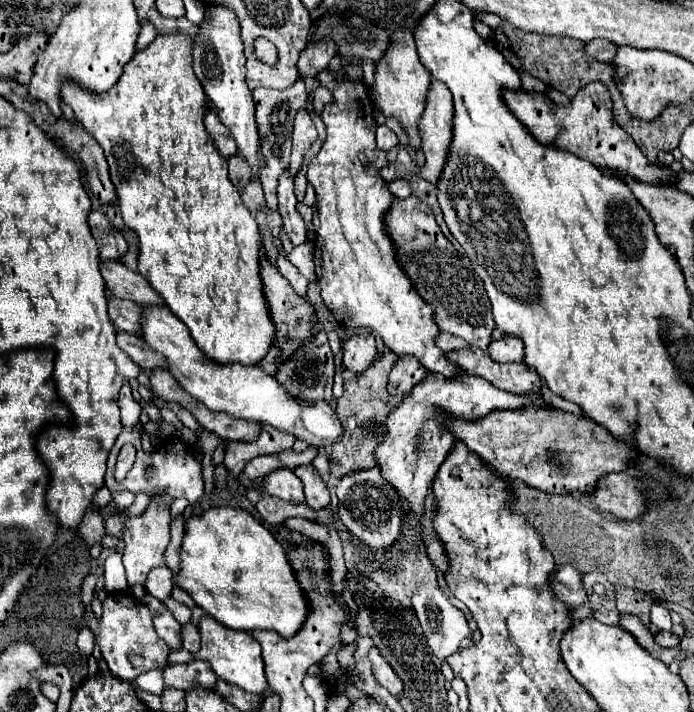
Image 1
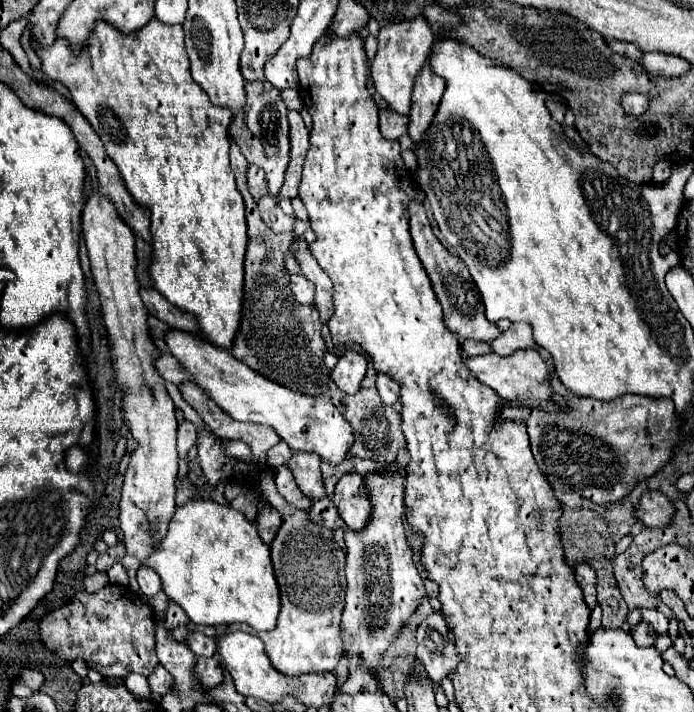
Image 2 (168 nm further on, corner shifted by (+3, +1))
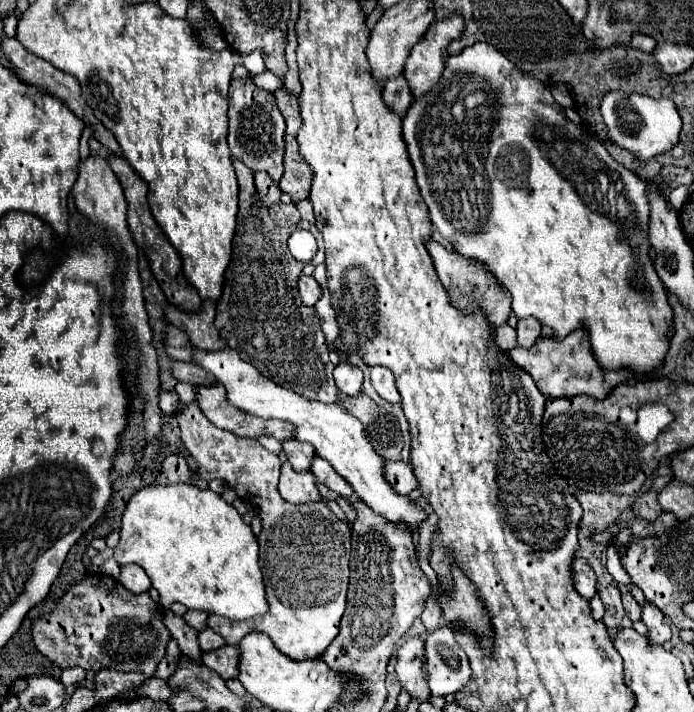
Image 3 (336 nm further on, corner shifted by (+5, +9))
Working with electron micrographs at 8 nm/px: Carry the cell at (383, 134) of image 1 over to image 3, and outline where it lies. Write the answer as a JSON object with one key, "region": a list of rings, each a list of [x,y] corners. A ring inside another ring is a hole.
{"region":[[[395,77],[395,79],[389,79],[385,85],[383,85],[383,101],[385,105],[397,113],[399,117],[405,117],[407,109],[411,107],[413,103],[413,97],[411,97],[411,91],[409,91],[409,85],[405,81],[405,77]]]}

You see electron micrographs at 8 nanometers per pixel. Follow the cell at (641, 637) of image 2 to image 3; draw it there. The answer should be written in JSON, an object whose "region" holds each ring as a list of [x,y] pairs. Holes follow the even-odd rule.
{"region":[[[627,593],[627,595],[623,597],[623,607],[625,607],[627,617],[629,617],[633,623],[635,623],[635,621],[641,621],[641,607],[639,607],[639,603],[633,599],[631,593]]]}

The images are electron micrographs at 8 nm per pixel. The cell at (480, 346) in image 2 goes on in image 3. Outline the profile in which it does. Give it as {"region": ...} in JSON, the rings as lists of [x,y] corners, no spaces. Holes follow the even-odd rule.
{"region":[[[501,325],[493,331],[493,341],[497,343],[499,349],[503,351],[509,351],[517,345],[517,337],[515,337],[515,329],[509,327],[509,325]]]}

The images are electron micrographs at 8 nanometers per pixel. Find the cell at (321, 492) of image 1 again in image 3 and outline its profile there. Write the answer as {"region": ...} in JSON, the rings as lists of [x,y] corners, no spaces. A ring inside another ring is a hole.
{"region":[[[287,439],[283,443],[283,451],[287,455],[287,461],[291,463],[291,467],[295,471],[311,471],[311,463],[315,459],[315,451],[313,451],[313,445],[311,443],[301,443],[301,441],[295,441],[295,439]]]}

